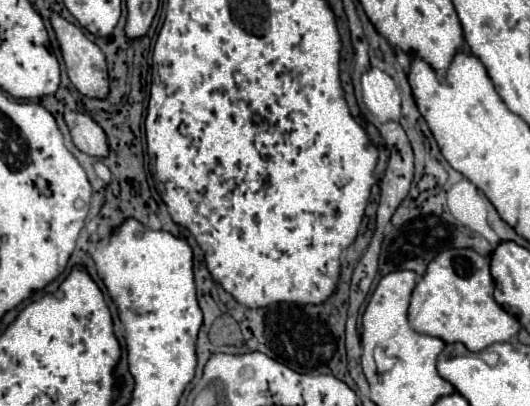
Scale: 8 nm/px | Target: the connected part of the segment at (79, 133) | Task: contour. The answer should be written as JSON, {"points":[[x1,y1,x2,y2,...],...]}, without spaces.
{"points":[[66,113,64,119,68,123,72,141,80,151,84,151,84,153,88,153,92,157,100,157,100,159,108,157,110,149,108,149,106,133,90,115]]}

